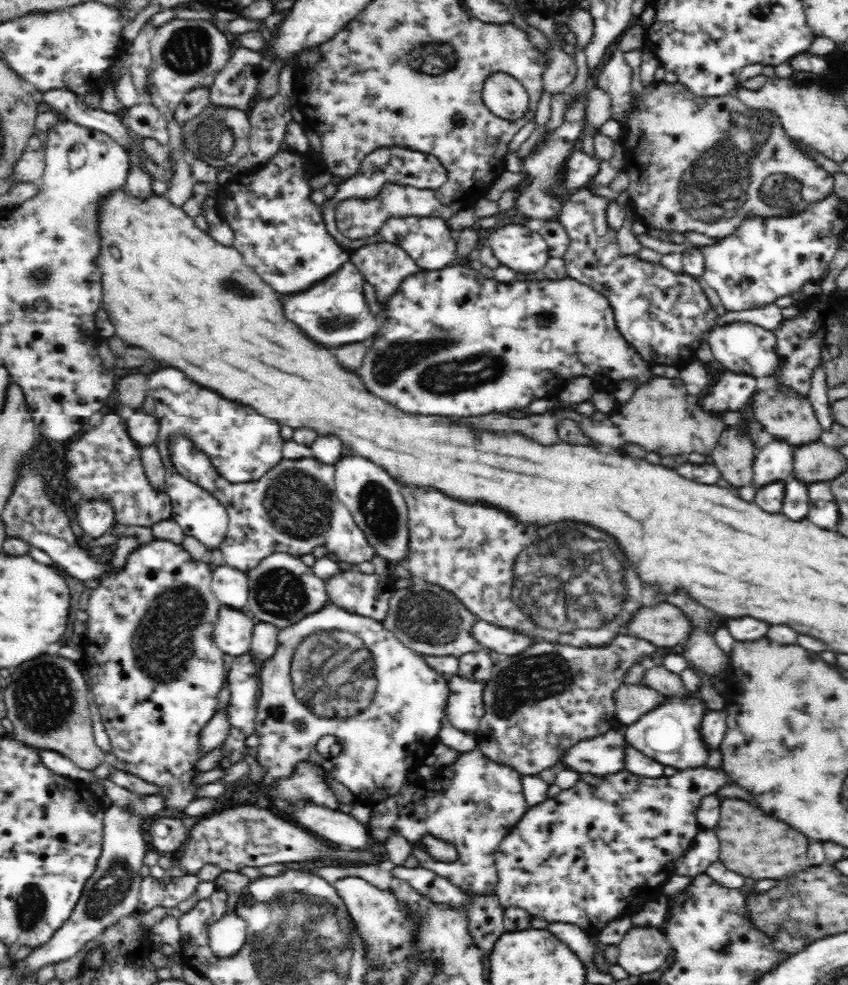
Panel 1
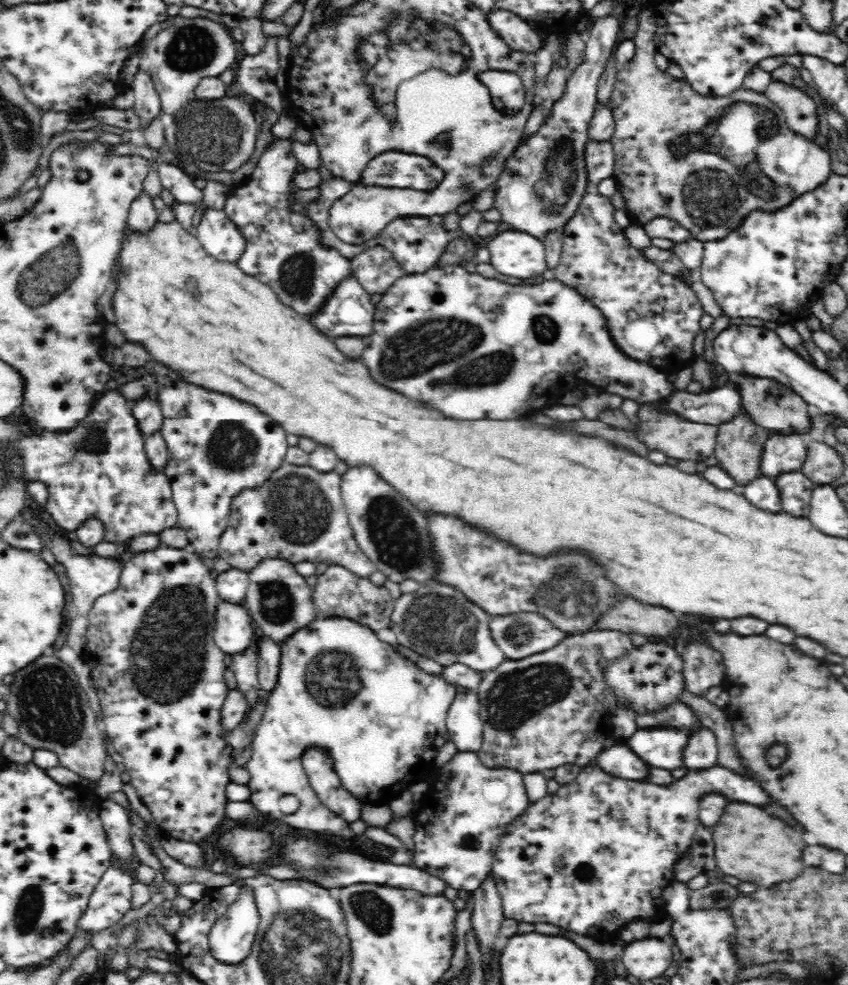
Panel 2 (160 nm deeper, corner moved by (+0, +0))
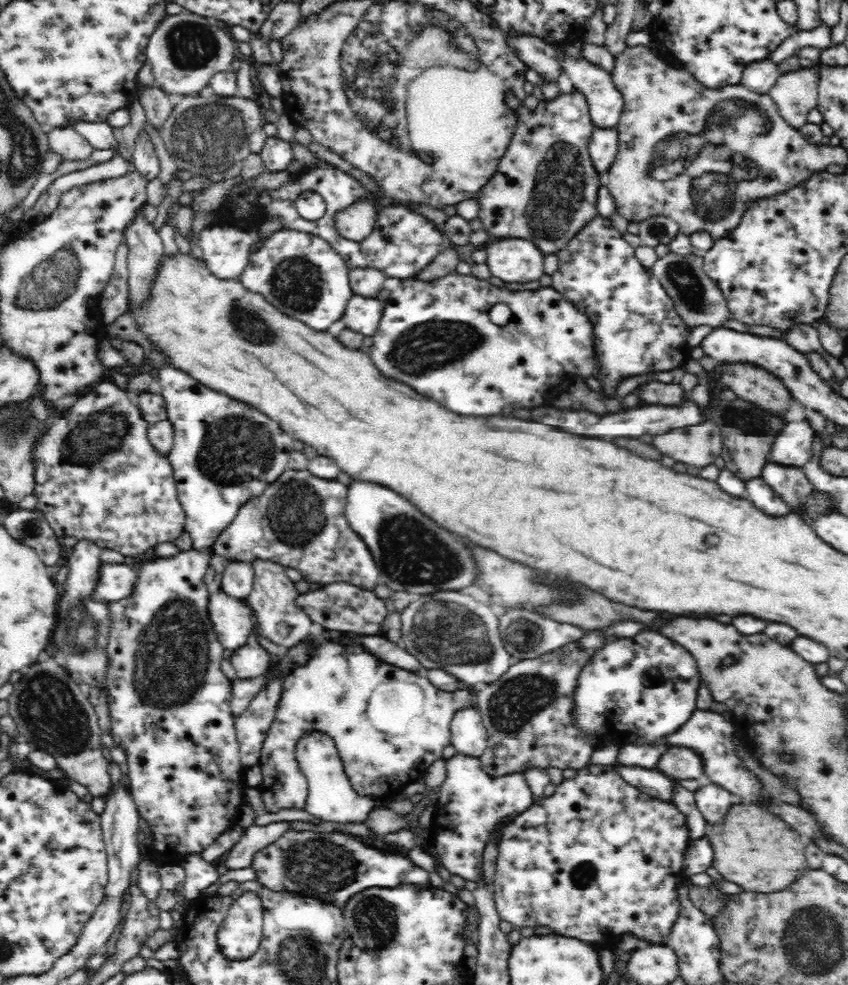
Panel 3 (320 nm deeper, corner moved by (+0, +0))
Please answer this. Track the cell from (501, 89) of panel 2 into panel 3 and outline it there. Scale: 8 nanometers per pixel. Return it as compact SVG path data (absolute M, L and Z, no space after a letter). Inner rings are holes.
M576 90L573 94L560 93L554 100L542 100L534 109L528 109L510 91L506 95L506 104L516 113L516 130L494 176L474 198L479 203L477 217L488 236L498 240L508 236L534 240L532 243L544 254L557 255L569 245L577 232L599 215L596 202L604 181L603 175L595 169L588 148L595 124L590 118L584 95Z

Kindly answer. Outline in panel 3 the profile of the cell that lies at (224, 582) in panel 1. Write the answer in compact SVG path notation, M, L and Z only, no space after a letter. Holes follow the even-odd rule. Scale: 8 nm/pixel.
M232 562L223 572L220 589L234 598L246 600L253 589L255 572L248 562Z

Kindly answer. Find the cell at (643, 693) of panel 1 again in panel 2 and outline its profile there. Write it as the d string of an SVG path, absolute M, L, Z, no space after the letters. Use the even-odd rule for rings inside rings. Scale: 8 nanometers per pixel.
M682 701L670 705L655 715L646 715L646 713L638 715L635 721L640 729L670 727L678 731L686 731L690 736L702 727L696 713Z

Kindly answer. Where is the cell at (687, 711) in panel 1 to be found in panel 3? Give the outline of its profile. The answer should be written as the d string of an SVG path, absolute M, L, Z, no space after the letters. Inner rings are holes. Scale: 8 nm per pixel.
M628 743L619 749L614 766L634 765L634 767L654 769L660 756L668 751L669 744L636 744Z

